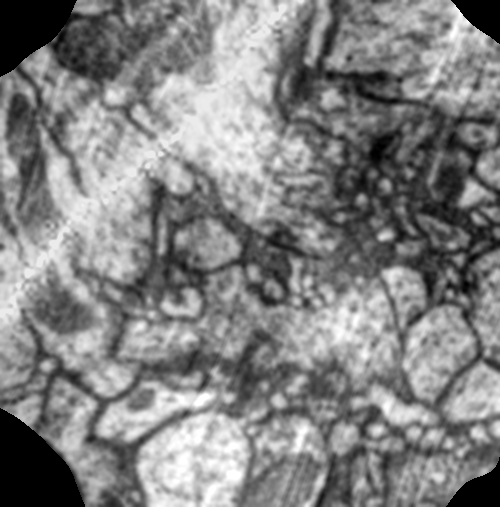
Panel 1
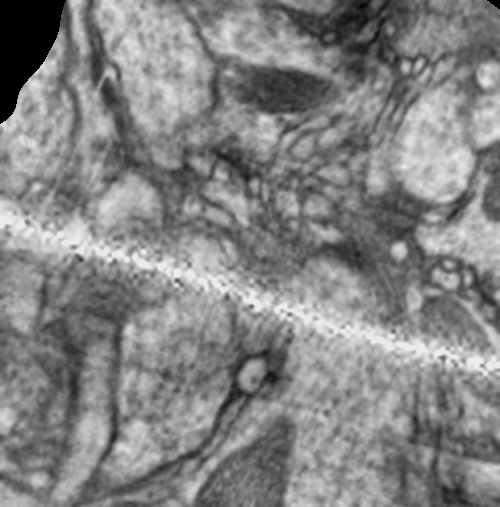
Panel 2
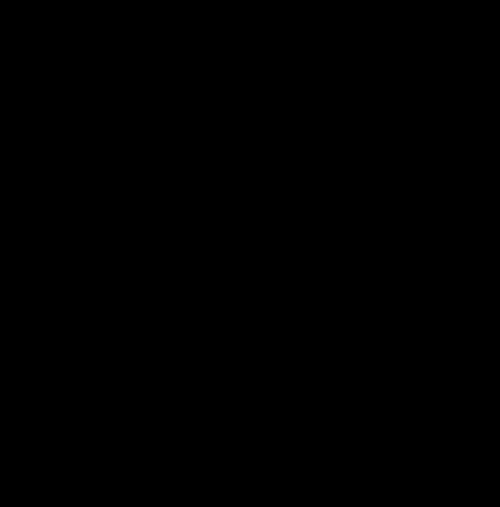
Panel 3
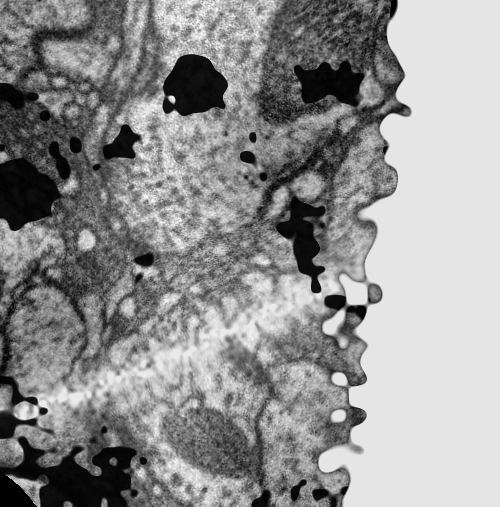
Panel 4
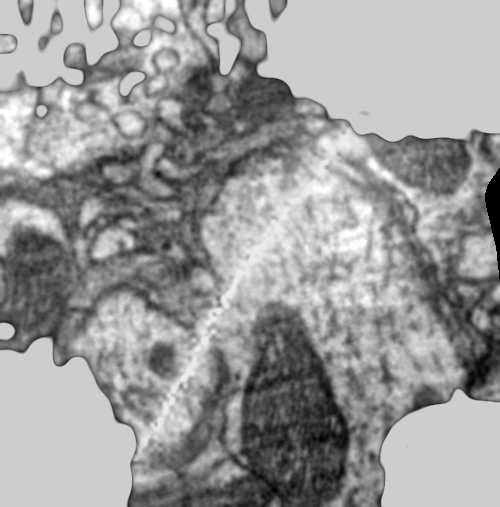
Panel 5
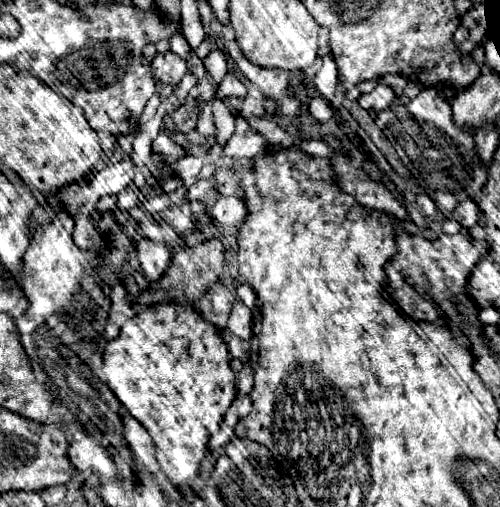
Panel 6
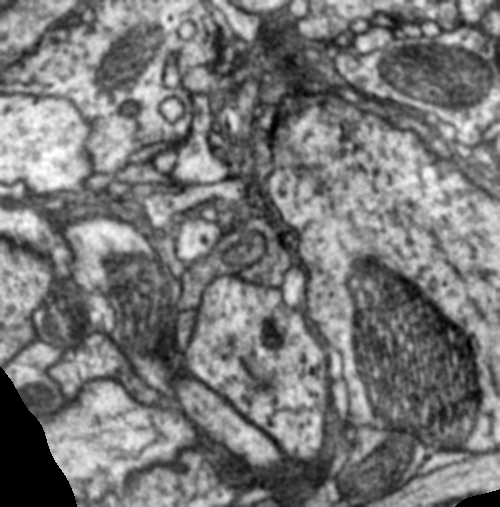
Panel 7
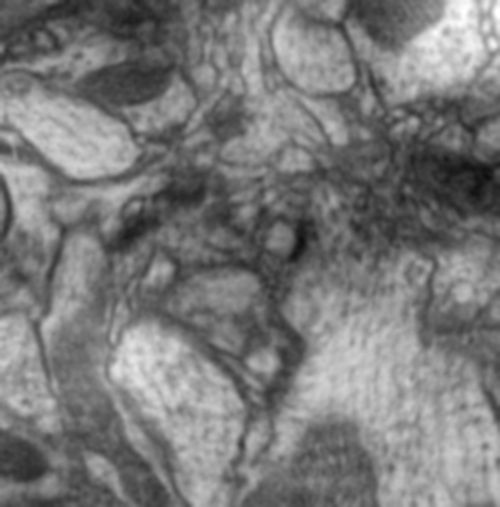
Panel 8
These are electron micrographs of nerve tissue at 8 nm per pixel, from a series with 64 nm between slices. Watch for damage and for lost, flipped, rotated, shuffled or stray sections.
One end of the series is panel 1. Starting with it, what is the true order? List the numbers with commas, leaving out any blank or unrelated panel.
1, 8, 6, 4, 2, 7, 5

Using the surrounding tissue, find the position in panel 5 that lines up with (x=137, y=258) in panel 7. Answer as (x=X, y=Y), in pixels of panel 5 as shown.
(x=52, y=247)

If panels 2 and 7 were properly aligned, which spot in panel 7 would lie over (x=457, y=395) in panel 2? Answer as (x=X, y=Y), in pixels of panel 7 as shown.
(x=445, y=119)

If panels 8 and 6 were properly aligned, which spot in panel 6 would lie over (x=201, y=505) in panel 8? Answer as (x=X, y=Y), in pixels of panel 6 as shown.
(x=183, y=479)

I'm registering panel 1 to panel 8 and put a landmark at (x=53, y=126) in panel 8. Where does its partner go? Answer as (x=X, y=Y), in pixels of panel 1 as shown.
(x=190, y=497)

